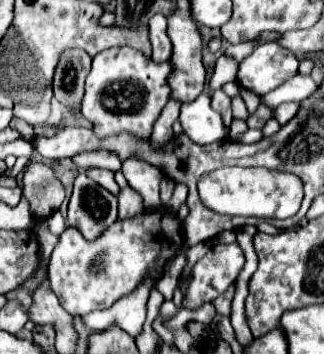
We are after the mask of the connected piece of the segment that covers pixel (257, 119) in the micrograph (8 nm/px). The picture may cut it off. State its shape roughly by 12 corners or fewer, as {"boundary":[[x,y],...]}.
{"boundary":[[266,103],[248,115],[248,127],[260,129],[270,117],[272,109]]}

